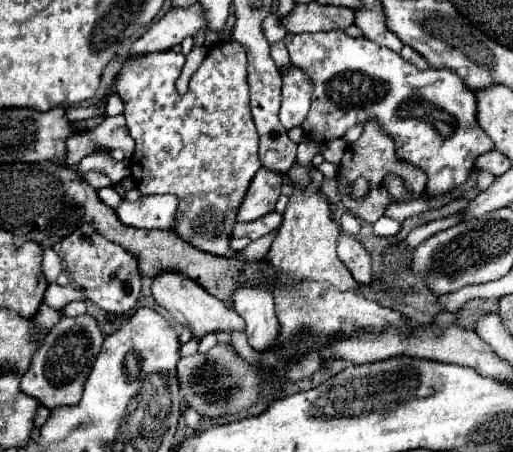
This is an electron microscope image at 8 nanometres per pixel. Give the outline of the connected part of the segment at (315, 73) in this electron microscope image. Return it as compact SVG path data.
M344 30L288 34L284 38L284 44L288 48L290 62L312 80L314 88L310 112L302 124L306 138L318 144L326 144L330 140L342 138L344 132L356 122L364 124L368 118L376 118L380 120L382 128L394 138L398 156L428 174L428 192L444 194L466 182L476 156L492 150L492 140L476 120L476 94L468 90L454 72L440 72L436 68L418 70L400 54L382 48L366 38L350 38Z

